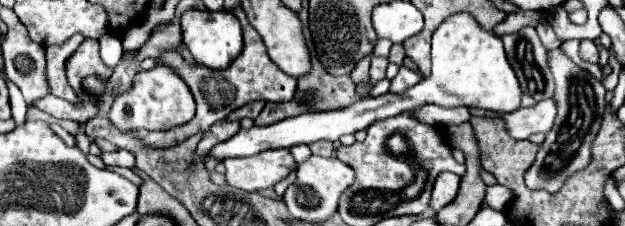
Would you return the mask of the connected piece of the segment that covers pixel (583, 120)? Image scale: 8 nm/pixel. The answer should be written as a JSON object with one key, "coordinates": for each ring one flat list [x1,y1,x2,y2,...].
{"coordinates":[[554,51,550,53,550,69,556,81,556,101,558,101,558,117,554,121,552,131,546,133,540,151,528,167,524,179,528,189,544,189,548,193,556,193,572,175,580,173,592,159,590,147,600,131,602,113,604,113,604,85,592,77,588,71,580,69,570,57]]}

